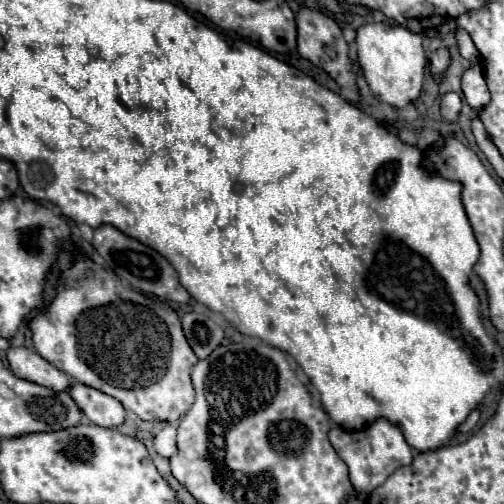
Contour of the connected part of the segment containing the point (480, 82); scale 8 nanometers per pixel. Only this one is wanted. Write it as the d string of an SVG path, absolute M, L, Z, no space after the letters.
M474 64L470 70L464 72L462 90L464 90L464 98L472 110L480 112L484 106L488 106L490 92L488 92L480 64Z

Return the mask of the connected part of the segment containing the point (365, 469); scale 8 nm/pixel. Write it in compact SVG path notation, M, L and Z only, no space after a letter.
M378 418L368 430L362 432L346 432L340 426L332 426L330 442L336 454L346 462L350 470L350 482L356 490L372 492L380 486L394 470L408 466L412 462L412 448L404 440L404 434L398 426L388 422L386 418Z

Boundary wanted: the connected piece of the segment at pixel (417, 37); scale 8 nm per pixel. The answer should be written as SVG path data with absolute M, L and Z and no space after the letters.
M378 22L366 24L358 30L356 36L358 44L358 58L366 76L368 86L372 92L396 108L404 108L410 100L420 96L424 68L426 68L426 54L424 54L424 34L412 32L398 24Z

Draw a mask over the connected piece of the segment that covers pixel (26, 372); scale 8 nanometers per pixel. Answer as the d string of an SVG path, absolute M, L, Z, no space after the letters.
M10 346L6 350L6 356L8 356L10 370L16 376L30 380L30 382L36 382L40 386L58 390L58 392L70 388L70 378L62 370L52 366L48 360L44 360L38 352L32 352L24 346L20 346L20 348Z

